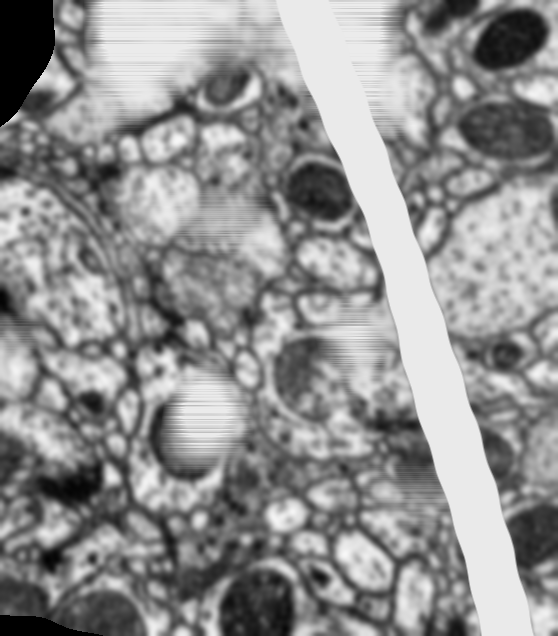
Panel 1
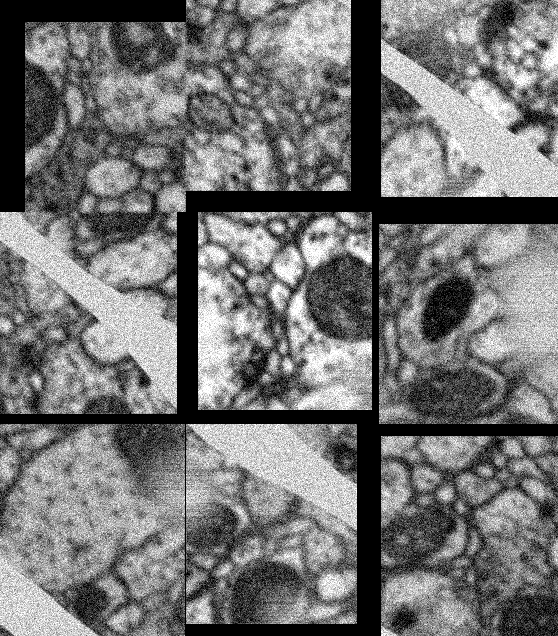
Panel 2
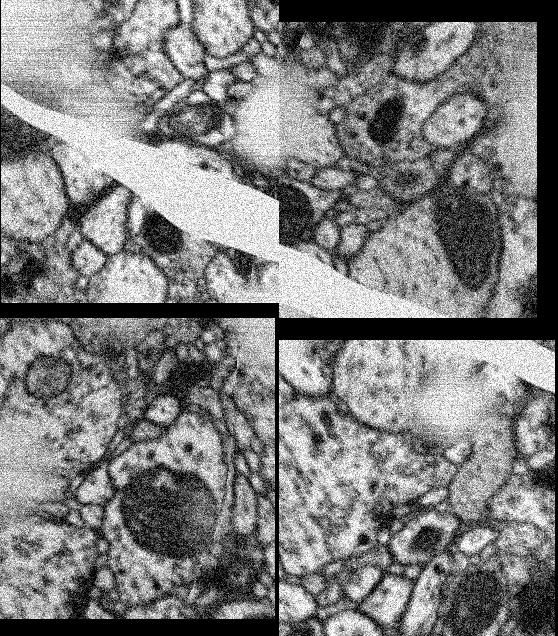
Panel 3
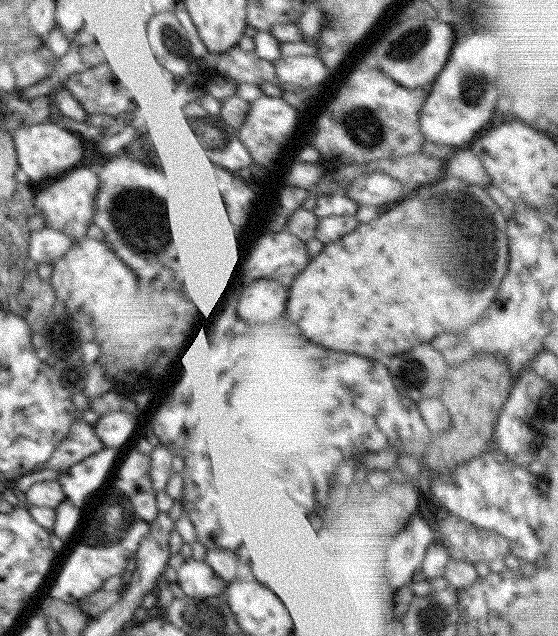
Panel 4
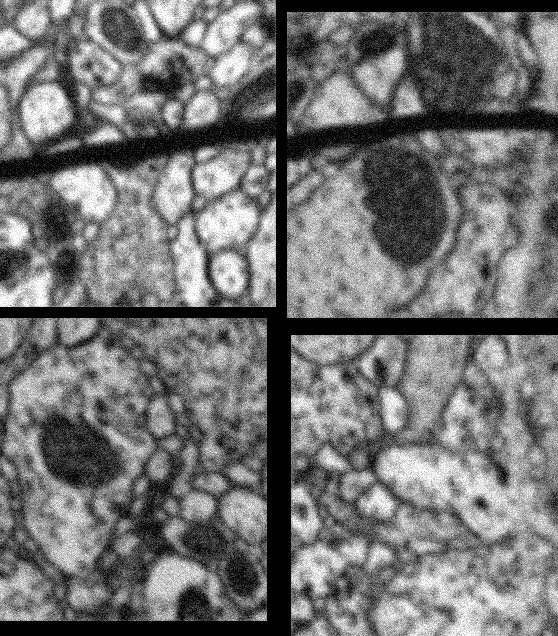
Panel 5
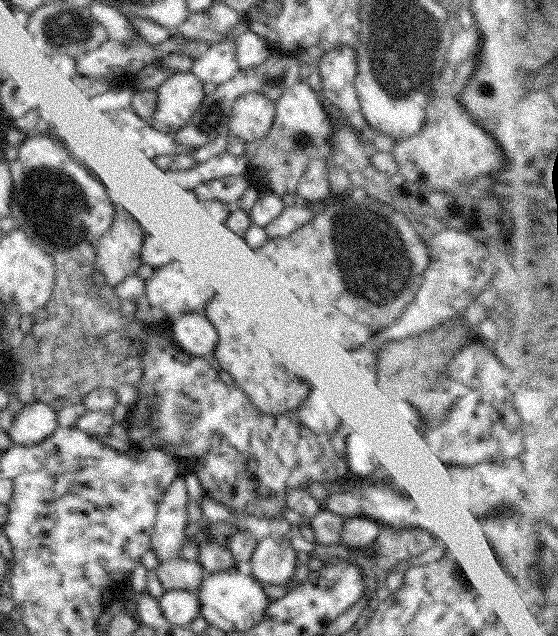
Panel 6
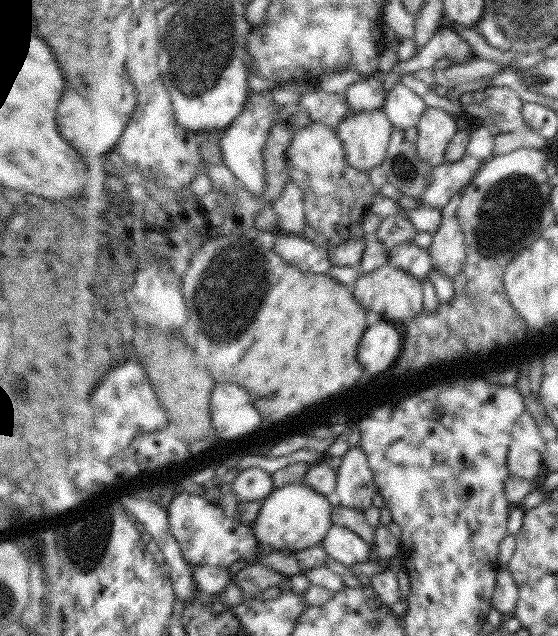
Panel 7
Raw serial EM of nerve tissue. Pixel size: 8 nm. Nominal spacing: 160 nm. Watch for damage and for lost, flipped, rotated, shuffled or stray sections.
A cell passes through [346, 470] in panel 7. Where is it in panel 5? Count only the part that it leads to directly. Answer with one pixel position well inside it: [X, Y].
[160, 419]

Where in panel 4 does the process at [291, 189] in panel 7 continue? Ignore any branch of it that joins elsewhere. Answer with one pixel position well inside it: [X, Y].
[375, 189]

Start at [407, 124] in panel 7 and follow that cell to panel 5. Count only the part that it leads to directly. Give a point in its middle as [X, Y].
[231, 67]

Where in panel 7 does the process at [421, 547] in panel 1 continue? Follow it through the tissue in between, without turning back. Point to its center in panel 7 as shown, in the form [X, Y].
[253, 486]

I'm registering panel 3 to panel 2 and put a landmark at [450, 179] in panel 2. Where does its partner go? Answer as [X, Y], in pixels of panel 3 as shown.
[79, 214]

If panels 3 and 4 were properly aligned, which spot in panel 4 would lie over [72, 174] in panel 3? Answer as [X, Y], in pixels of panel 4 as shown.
[37, 163]

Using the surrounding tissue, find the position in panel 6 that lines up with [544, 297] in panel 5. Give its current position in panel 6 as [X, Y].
[542, 325]

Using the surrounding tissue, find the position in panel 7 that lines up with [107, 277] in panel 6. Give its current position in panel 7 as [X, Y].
[449, 291]

